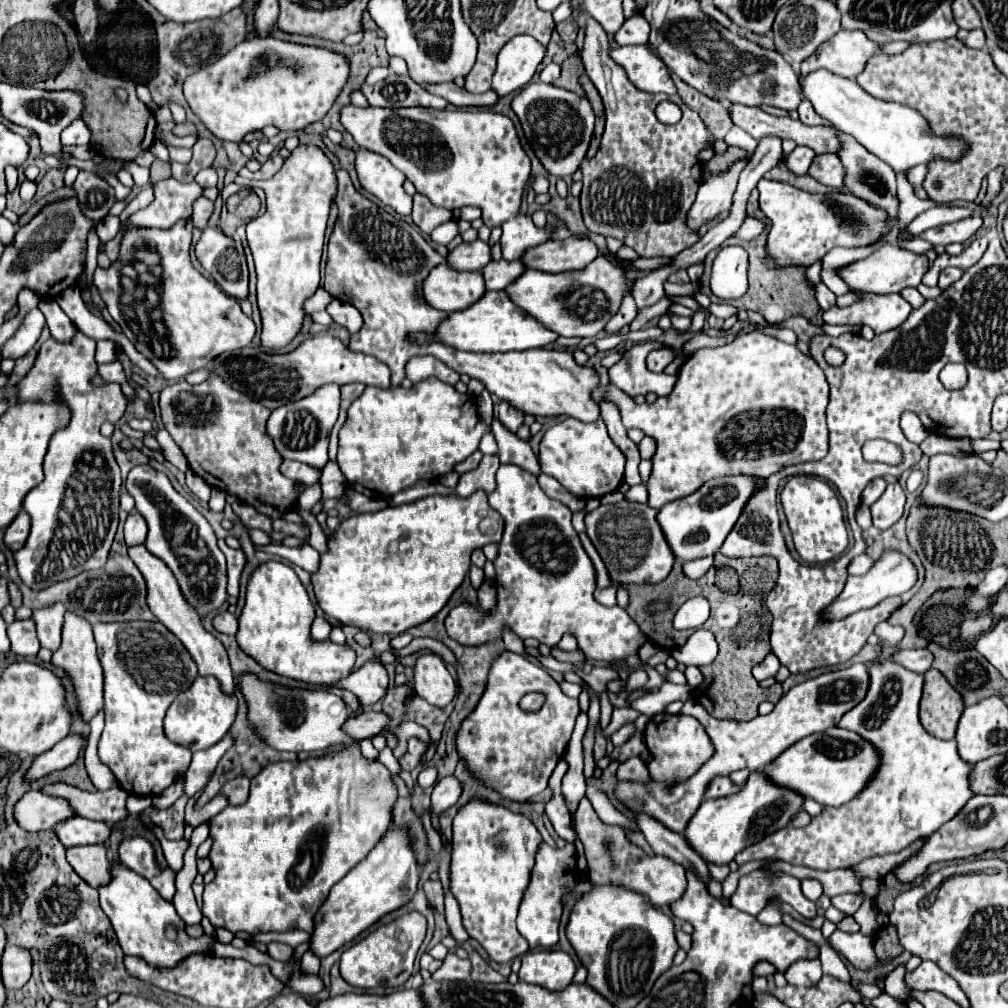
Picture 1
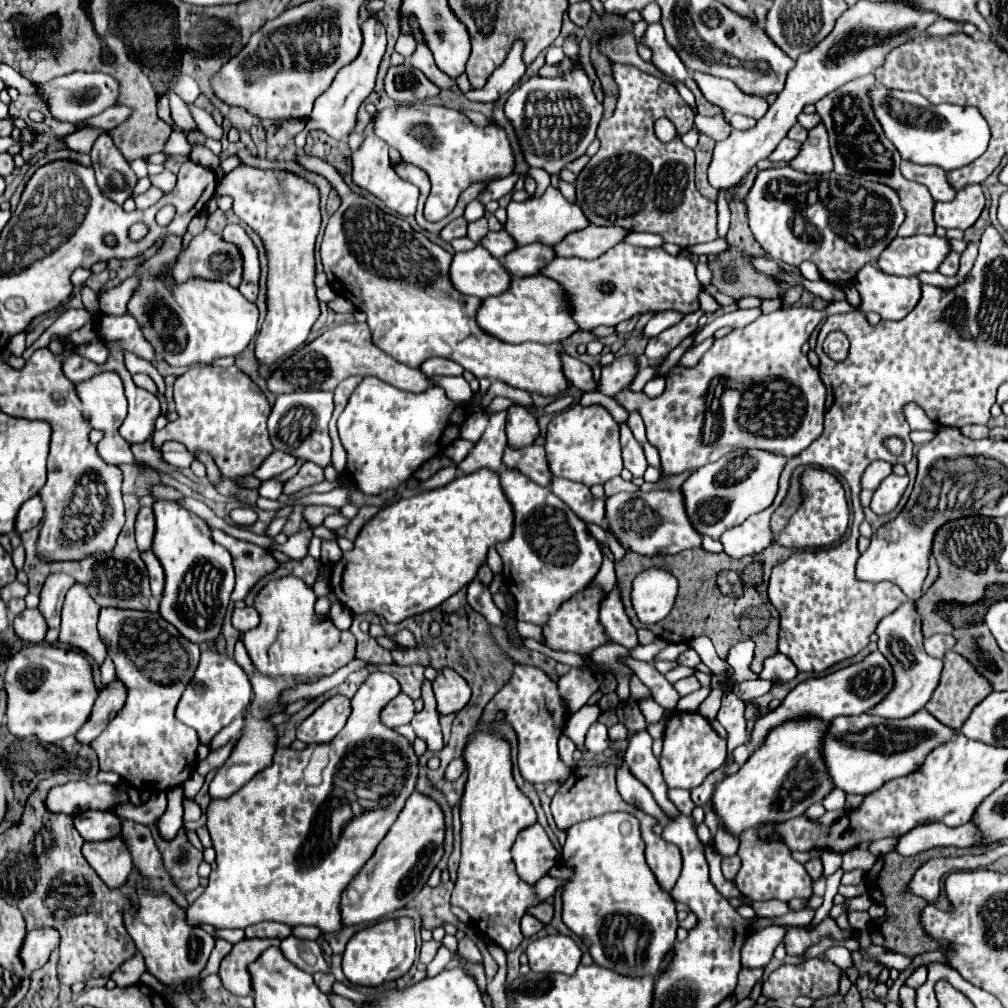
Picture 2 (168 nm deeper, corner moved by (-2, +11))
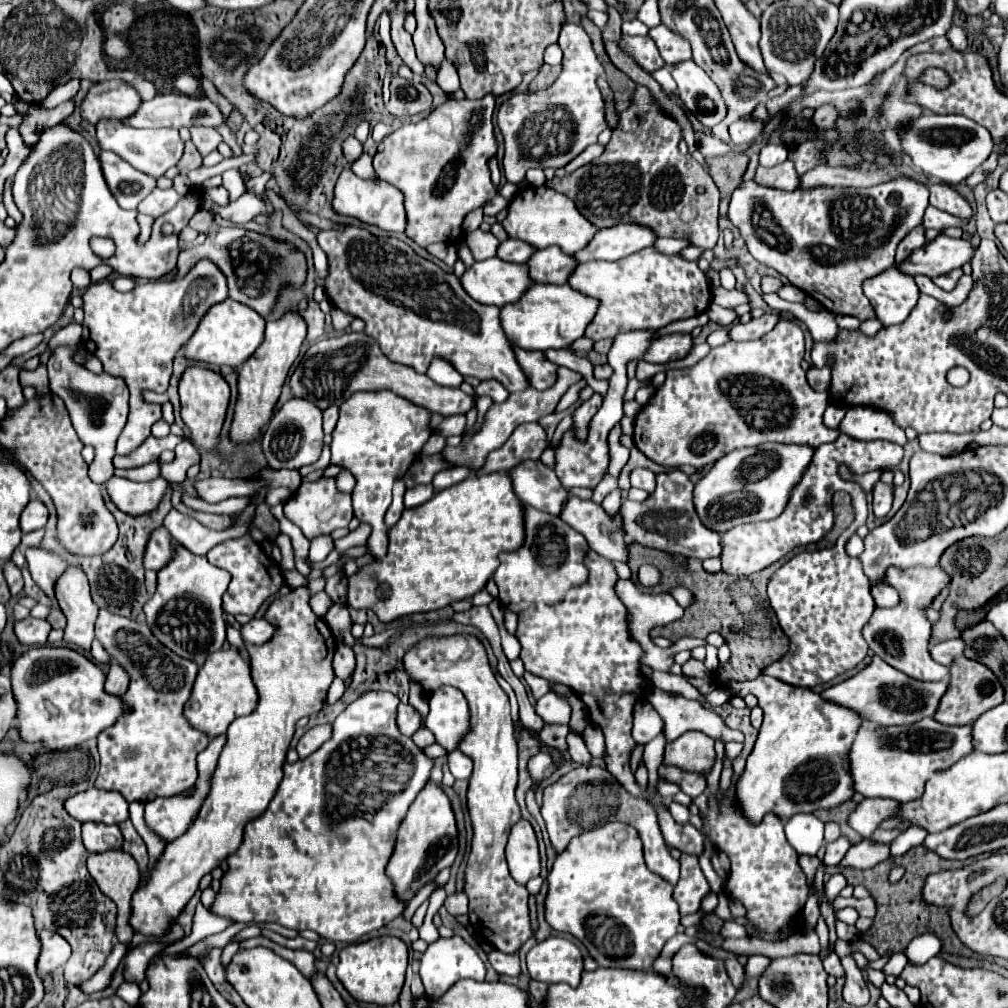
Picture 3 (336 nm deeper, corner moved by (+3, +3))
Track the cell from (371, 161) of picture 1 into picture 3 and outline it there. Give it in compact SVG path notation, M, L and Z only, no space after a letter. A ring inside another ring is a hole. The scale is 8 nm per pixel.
M345 168L337 180L335 196L333 196L333 208L339 214L359 218L361 222L375 224L389 232L403 232L407 226L407 212L403 204L403 192L393 188L391 184L379 180L379 178L359 178L349 168Z

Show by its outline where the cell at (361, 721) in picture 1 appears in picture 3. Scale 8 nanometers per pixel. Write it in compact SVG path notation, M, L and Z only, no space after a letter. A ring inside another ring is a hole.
M399 704L397 708L397 728L403 736L411 736L421 728L421 716L409 706L409 704Z

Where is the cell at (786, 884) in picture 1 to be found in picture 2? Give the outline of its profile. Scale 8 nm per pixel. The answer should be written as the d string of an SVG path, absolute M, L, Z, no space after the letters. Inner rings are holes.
M762 826L744 830L740 834L738 856L742 860L742 866L734 878L736 888L752 900L774 900L776 898L776 900L788 902L792 898L810 898L812 878L808 876L806 868L792 858L790 848L780 840L780 836L776 836L776 832L772 832L772 836L768 838L762 838L758 836L758 828Z

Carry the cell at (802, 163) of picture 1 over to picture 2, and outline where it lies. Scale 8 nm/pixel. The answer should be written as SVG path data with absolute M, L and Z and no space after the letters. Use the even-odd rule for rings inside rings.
M784 138L776 146L776 150L770 154L768 160L772 160L772 162L790 162L798 152L800 152L800 144L794 142L794 140L790 140L790 138Z

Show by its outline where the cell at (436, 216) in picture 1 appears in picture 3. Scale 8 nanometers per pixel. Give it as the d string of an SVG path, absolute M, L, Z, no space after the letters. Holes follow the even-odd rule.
M487 94L481 100L449 100L435 108L427 118L419 122L407 122L383 142L383 150L373 156L375 172L381 180L397 186L405 194L407 208L407 236L419 246L429 246L433 242L455 242L463 236L461 222L467 212L481 208L495 198L497 188L491 182L487 160L497 152L497 140L493 136L491 114L495 108L495 94Z

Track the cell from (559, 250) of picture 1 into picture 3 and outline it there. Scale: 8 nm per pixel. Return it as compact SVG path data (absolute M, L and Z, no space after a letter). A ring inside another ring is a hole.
M617 224L613 228L599 230L587 248L573 254L577 262L591 260L619 260L633 252L639 252L647 246L653 246L655 234L649 228L635 224Z

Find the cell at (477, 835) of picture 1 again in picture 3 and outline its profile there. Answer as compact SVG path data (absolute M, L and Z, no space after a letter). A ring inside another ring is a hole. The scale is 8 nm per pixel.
M449 636L449 638L429 638L421 640L417 646L413 646L405 658L405 668L411 676L411 696L409 704L425 718L429 712L429 706L425 700L421 700L423 694L431 694L435 688L449 684L459 688L467 702L469 702L469 712L471 712L471 730L465 734L465 740L459 742L459 750L473 760L473 774L469 780L467 788L467 810L471 816L471 826L473 826L473 840L471 840L471 852L465 868L465 884L463 892L469 898L469 922L475 928L477 934L481 934L493 948L501 952L515 952L521 948L521 944L533 936L531 928L531 918L529 918L529 892L525 886L515 884L507 870L505 862L505 844L509 830L521 820L521 810L515 800L515 786L517 786L517 742L513 734L513 722L509 714L509 698L499 686L495 674L491 672L491 666L487 662L487 654L483 644L475 636Z

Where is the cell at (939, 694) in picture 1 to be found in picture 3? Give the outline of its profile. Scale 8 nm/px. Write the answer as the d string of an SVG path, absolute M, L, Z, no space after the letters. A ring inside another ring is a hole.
M959 656L953 660L949 670L951 672L949 672L947 692L943 694L939 708L933 716L937 722L947 724L947 726L965 726L965 724L971 724L983 712L987 712L989 708L1003 702L1003 688L999 684L999 680L995 678L995 674L989 672L987 666L983 666L975 660L969 660L965 656Z

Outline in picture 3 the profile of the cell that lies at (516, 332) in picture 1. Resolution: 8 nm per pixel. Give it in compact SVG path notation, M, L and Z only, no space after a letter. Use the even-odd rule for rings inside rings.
M531 284L515 304L505 304L501 308L501 328L511 346L543 352L549 348L559 350L571 346L583 336L587 324L595 316L597 304L599 302L595 298L575 292L569 284Z

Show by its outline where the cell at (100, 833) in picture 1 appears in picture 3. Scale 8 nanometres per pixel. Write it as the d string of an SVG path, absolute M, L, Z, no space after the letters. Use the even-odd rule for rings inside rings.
M85 822L81 826L83 844L89 852L105 852L105 850L119 850L123 844L123 836L119 826Z

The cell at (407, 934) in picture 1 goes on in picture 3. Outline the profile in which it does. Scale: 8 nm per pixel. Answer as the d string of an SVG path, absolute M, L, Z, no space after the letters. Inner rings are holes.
M389 936L389 938L373 938L367 942L349 944L339 952L339 966L337 966L337 978L345 986L345 990L359 1002L369 1004L393 1004L399 998L399 992L403 988L405 970L409 960L409 948L401 938Z

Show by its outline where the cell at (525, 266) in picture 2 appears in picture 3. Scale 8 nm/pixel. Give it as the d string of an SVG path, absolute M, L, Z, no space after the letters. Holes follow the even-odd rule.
M555 246L535 250L527 260L529 278L535 284L565 284L575 266L577 262L573 260L573 256L563 254Z

